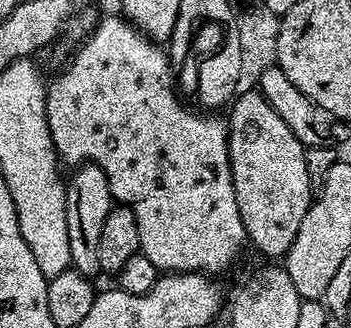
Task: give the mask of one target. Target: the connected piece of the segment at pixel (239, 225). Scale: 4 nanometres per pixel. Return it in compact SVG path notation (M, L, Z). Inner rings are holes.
M122 16L107 17L98 22L90 30L91 33L83 41L83 46L75 53L75 58L64 67L63 73L50 79L46 86L47 123L52 141L58 153L58 159L64 166L78 167L90 163L101 167L105 171L105 179L109 179L112 198L118 204L130 207L137 219L139 232L139 252L143 253L160 271L202 271L208 275L223 273L239 257L243 245L247 241L247 232L241 219L241 211L237 207L237 195L233 187L233 175L229 163L229 143L227 142L227 121L212 115L207 111L194 113L191 109L179 105L179 97L175 94L175 81L171 78L171 61L162 44L145 36L141 30L135 28L130 21Z

